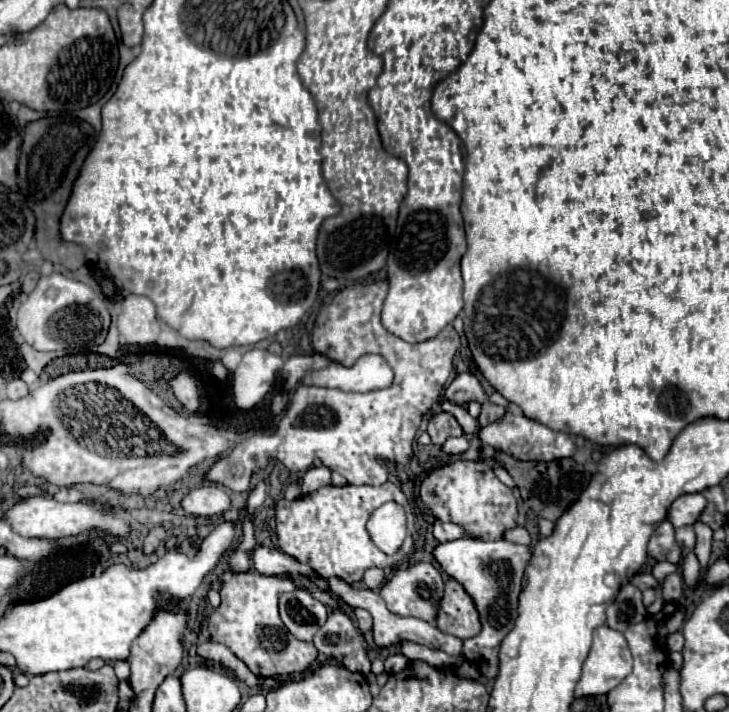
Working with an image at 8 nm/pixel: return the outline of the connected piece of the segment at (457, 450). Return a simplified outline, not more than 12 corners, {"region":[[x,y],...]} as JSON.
{"region":[[448,438],[446,454],[462,454],[468,450],[468,438]]}

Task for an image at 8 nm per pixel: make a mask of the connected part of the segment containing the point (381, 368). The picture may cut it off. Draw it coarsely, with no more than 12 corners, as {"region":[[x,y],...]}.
{"region":[[366,354],[350,368],[330,362],[302,384],[370,392],[394,378],[382,356]]}

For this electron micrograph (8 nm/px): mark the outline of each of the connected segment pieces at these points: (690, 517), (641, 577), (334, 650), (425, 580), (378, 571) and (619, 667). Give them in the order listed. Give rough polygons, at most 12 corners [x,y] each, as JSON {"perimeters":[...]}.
{"perimeters":[[[682,494],[668,510],[674,528],[694,524],[706,508],[702,494]],[[634,574],[630,582],[640,590],[660,588],[652,574]],[[334,610],[314,646],[352,672],[368,674],[360,632]],[[418,562],[380,590],[390,612],[434,622],[440,572]],[[382,568],[364,572],[364,584],[376,590],[384,582]],[[602,624],[576,696],[608,694],[632,672],[626,638]]]}

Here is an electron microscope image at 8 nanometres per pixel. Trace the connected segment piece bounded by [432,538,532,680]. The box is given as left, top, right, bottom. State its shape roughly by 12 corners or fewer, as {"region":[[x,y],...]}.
{"region":[[442,542],[442,570],[472,598],[482,630],[464,656],[484,678],[518,616],[530,548]]}

